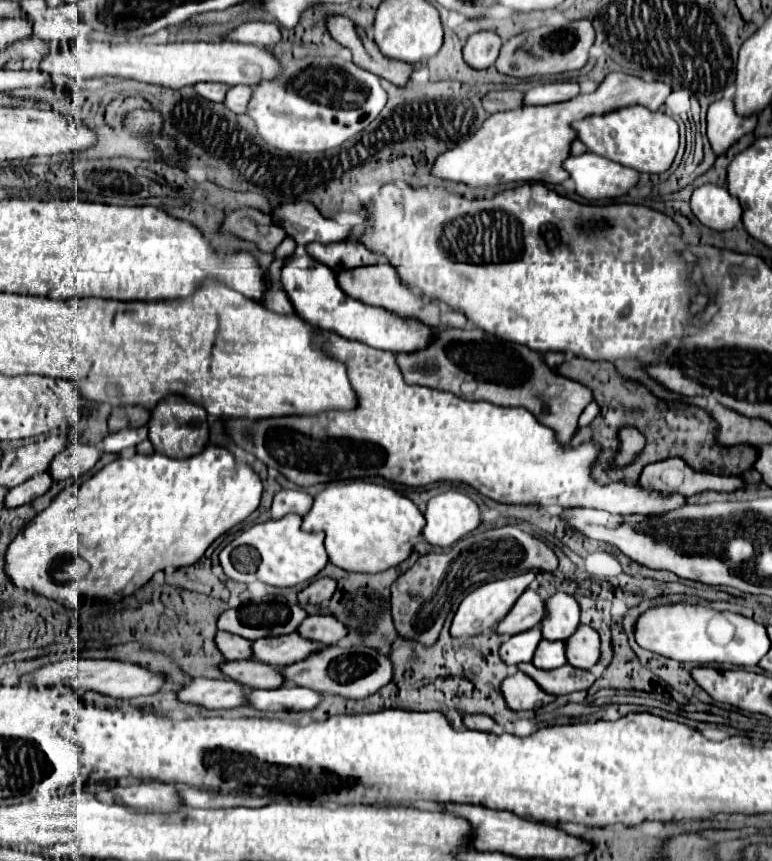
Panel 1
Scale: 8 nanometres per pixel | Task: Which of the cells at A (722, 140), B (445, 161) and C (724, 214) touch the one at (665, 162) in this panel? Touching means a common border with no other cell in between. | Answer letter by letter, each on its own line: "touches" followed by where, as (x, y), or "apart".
A: apart
B: touches (609, 112)
C: apart

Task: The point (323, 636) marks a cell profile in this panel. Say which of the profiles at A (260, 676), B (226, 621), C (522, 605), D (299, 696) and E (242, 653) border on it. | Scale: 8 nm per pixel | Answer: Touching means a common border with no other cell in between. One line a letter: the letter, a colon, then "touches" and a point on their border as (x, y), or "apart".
A: apart
B: touches (300, 623)
C: apart
D: apart
E: apart

